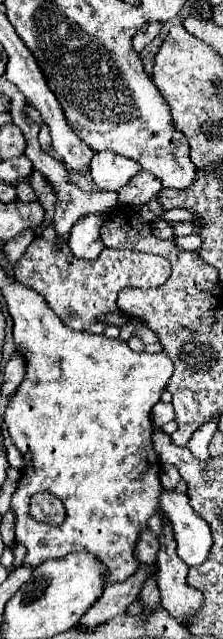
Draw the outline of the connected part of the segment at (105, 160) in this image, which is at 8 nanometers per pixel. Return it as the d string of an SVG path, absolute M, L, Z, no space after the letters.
M98 152L98 154L94 154L94 158L90 162L90 174L100 190L116 192L138 170L140 170L140 166L136 162L132 162L130 158L112 154L112 152Z

